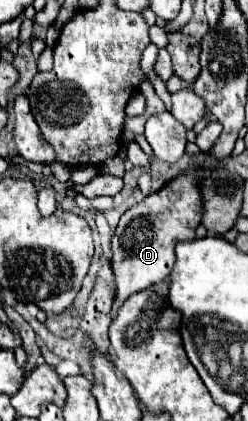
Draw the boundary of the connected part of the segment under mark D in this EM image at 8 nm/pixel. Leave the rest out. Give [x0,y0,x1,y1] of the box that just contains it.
[112,169,202,301]

